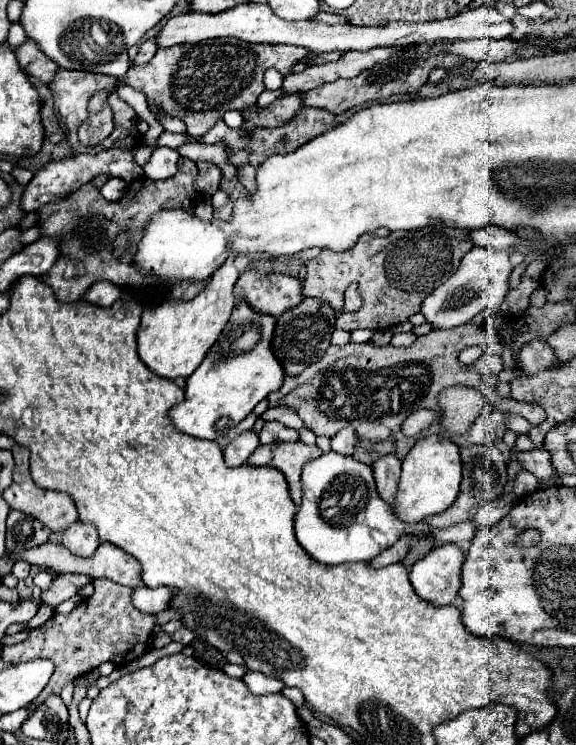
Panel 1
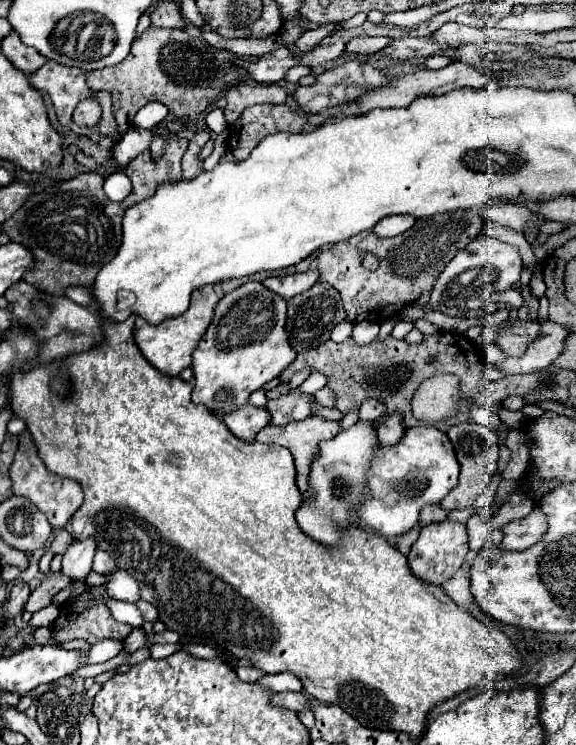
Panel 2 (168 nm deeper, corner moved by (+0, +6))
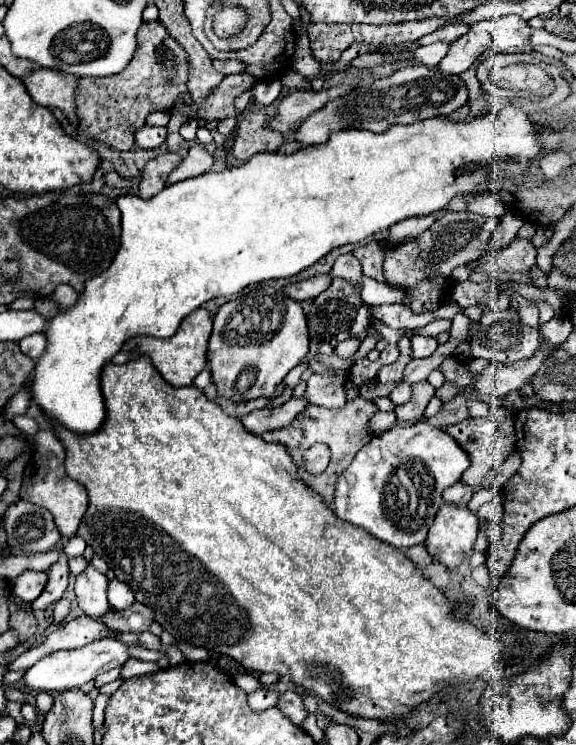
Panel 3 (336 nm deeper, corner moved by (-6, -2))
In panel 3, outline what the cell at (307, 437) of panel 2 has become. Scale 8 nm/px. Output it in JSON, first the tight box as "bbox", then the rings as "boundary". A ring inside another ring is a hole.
{"bbox":[262,397,376,503],"boundary":[[[362,397],[346,403],[346,407],[342,411],[330,411],[330,409],[324,409],[324,407],[312,407],[312,405],[308,405],[304,409],[304,413],[300,413],[300,417],[290,427],[266,433],[266,435],[262,435],[262,439],[268,441],[268,443],[280,443],[280,445],[284,445],[288,449],[288,453],[292,455],[292,461],[298,465],[298,473],[306,481],[306,485],[310,485],[326,503],[332,503],[334,501],[334,489],[336,489],[338,475],[342,475],[346,471],[346,467],[352,463],[354,455],[372,439],[372,435],[366,431],[366,427],[368,427],[370,417],[374,415],[374,411],[376,411],[376,407],[370,401],[362,399]],[[314,443],[326,443],[326,445],[330,445],[330,451],[332,451],[330,465],[320,475],[306,473],[304,471],[304,463],[302,463],[304,461],[302,459],[304,451],[308,447],[312,447]]]}

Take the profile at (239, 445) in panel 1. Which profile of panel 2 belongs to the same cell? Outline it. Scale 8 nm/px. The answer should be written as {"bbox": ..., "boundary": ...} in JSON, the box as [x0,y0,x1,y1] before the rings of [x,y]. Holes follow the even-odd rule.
{"bbox":[224,403,270,441],"boundary":[[[244,403],[244,407],[228,413],[224,417],[224,423],[236,437],[244,441],[254,441],[256,433],[270,423],[270,415],[266,407],[254,407],[252,403]]]}

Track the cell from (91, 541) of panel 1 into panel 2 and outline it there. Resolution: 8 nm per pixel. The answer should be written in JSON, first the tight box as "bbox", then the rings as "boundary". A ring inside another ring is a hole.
{"bbox":[62,537,96,581],"boundary":[[[92,537],[86,541],[72,541],[62,559],[62,573],[72,581],[86,581],[86,577],[92,573],[94,553],[96,543]]]}

